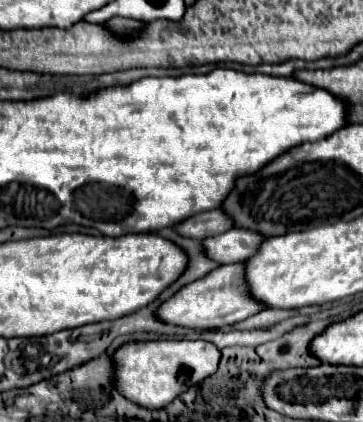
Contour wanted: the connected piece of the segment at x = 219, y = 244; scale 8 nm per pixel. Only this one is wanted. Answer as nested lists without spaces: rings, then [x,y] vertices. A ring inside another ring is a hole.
[[[233,227],[227,233],[205,239],[203,245],[213,261],[217,261],[219,265],[227,265],[227,263],[247,261],[261,249],[263,241],[267,241],[267,237],[263,237],[257,231]]]

